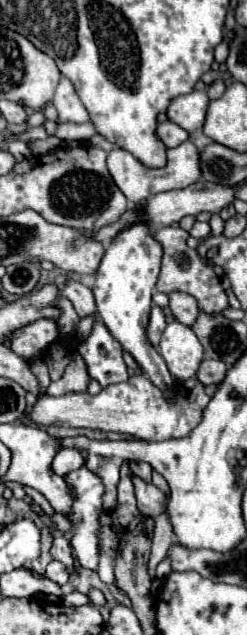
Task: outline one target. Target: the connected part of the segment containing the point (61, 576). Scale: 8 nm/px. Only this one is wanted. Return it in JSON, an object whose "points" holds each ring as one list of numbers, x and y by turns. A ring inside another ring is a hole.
{"points":[[51,561,51,563,47,565,45,577,51,579,51,581,55,581,57,585,63,585,63,583,67,583,67,579,69,579,69,571,67,571,67,567,65,567,63,563]]}

